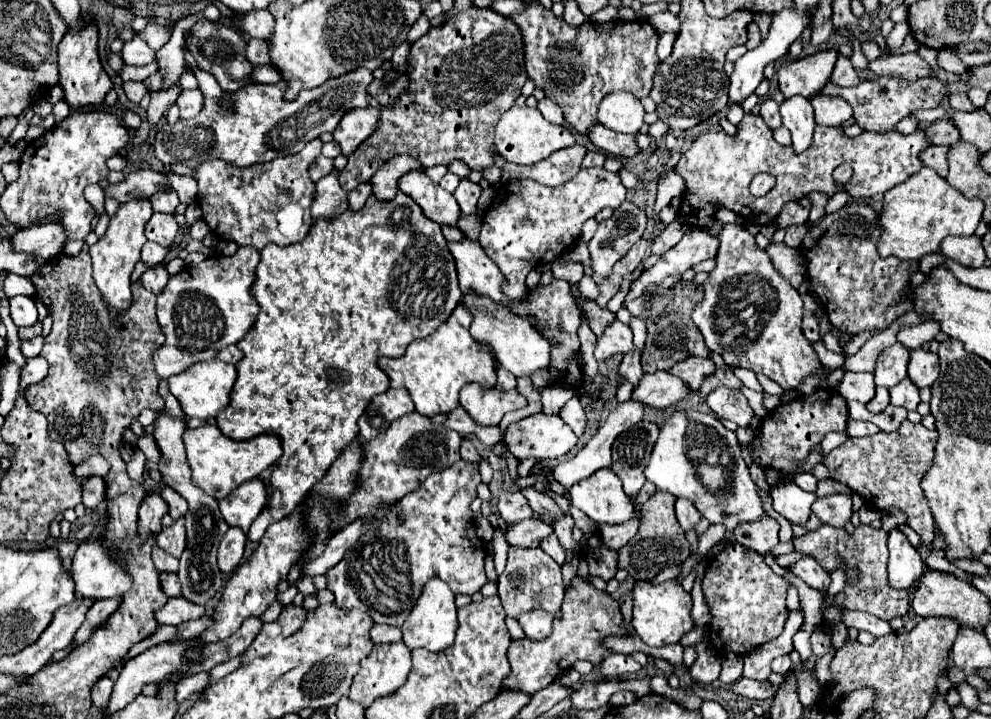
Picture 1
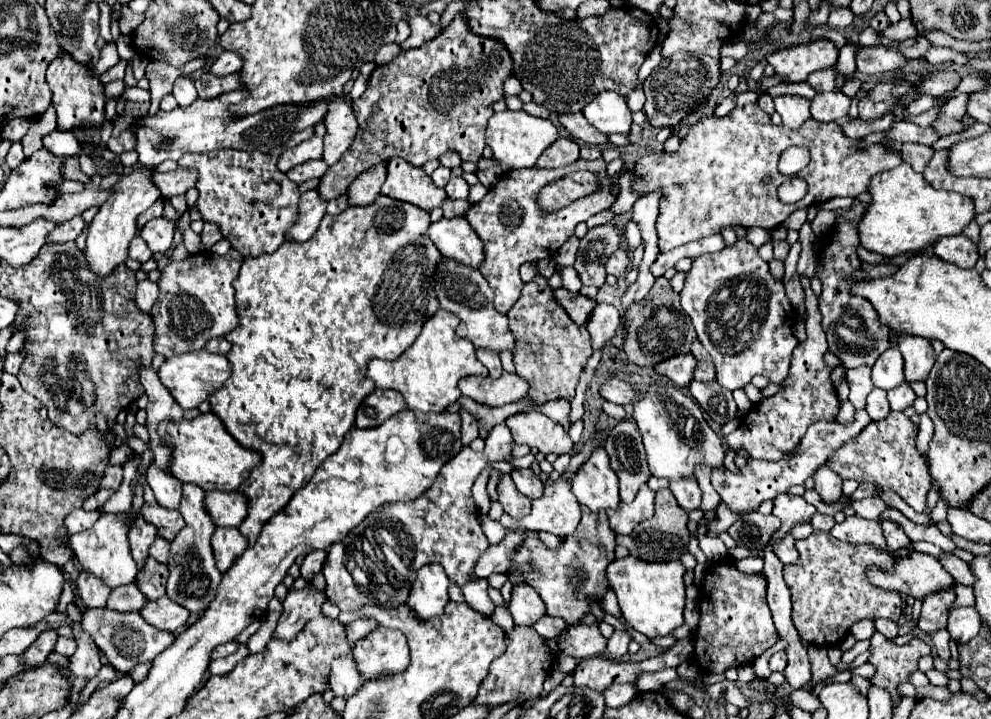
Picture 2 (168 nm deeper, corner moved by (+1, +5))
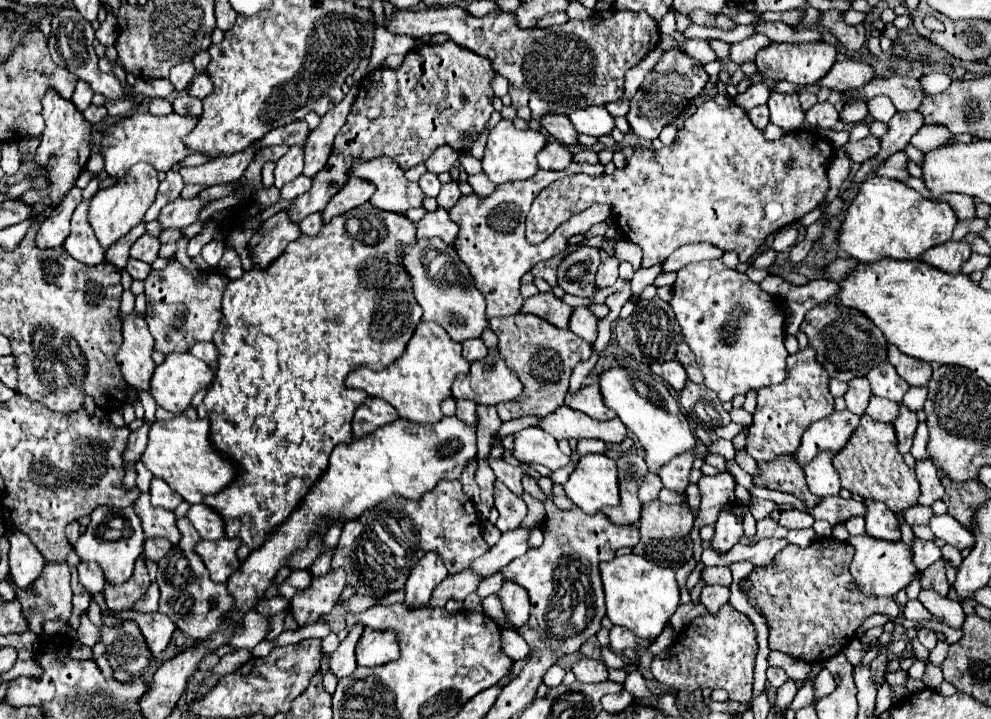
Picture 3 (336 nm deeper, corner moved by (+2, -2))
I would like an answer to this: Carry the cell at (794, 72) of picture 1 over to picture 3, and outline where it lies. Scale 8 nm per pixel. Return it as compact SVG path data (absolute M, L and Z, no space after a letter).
M771 42L767 48L757 52L755 64L763 78L769 80L787 80L797 86L807 86L819 82L835 64L835 46L825 44L825 42L813 42L813 44L777 44Z

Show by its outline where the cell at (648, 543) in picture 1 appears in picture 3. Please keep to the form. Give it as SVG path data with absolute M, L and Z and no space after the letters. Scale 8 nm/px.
M653 500L653 504L645 504L639 520L639 532L641 538L637 546L633 548L633 554L643 556L645 560L657 564L657 566L667 566L677 570L681 564L689 562L693 556L693 542L689 538L689 532L693 528L695 516L689 512L685 506L663 506L659 500Z

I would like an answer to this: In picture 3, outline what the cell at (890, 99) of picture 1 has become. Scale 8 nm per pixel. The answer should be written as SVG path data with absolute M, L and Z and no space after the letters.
M855 102L855 104L845 104L845 110L841 112L841 120L845 124L857 124L857 122L863 122L867 118L869 110L867 110L867 104L865 102Z

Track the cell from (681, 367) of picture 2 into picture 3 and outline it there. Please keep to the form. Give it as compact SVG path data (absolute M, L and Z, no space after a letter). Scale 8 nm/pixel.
M671 360L671 362L663 362L663 364L653 364L651 366L653 374L661 376L665 382L669 382L677 392L683 390L683 386L687 384L687 372L681 366L679 360Z

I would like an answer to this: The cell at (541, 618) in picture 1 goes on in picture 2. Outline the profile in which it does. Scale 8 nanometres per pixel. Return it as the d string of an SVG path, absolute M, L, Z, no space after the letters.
M526 583L514 585L508 611L516 625L534 625L542 615L546 615L546 607L540 595Z

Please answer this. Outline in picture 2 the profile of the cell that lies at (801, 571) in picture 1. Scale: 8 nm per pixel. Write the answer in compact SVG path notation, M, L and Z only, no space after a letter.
M786 533L782 539L778 539L772 545L772 551L784 565L792 565L792 563L798 561L798 551L794 547L794 537L790 533Z

